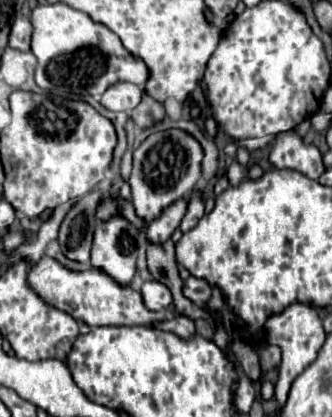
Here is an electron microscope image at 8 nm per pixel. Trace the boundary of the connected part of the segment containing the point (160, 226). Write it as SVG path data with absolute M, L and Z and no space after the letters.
M180 198L178 202L172 202L166 210L162 210L162 214L154 218L154 222L148 224L146 240L148 242L166 242L172 236L172 232L180 226L186 214L186 206L188 206L188 200Z

